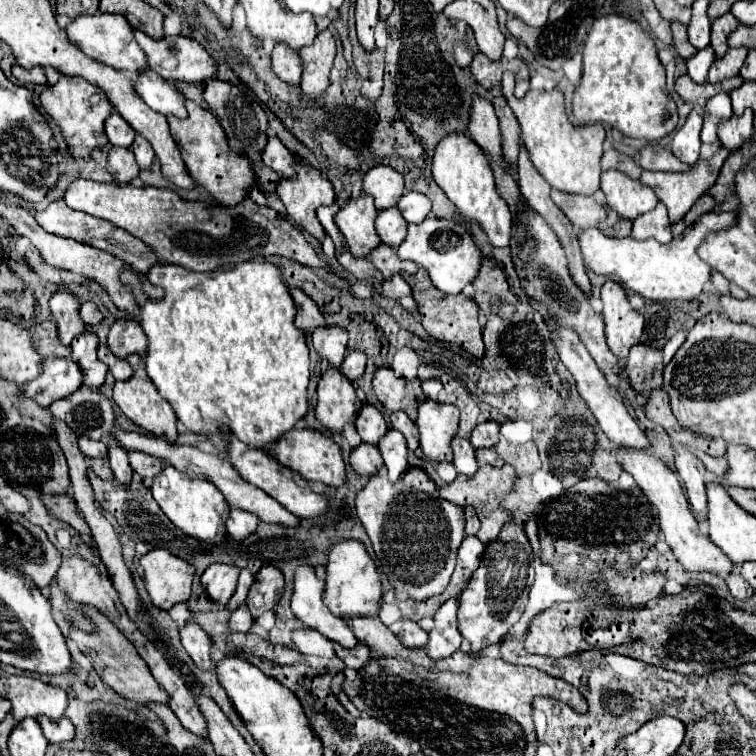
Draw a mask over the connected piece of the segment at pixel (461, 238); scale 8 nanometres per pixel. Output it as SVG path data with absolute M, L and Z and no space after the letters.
M426 217L418 225L408 225L408 235L398 247L398 257L414 261L418 267L426 269L434 287L446 295L456 295L464 285L472 283L480 269L480 251L474 245L466 227L438 217Z

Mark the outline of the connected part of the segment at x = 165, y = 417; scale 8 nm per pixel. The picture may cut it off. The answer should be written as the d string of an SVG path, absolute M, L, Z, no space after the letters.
M132 353L126 359L132 367L134 367L134 375L128 381L116 381L114 385L114 403L124 411L124 415L136 423L138 427L142 427L144 431L150 431L152 435L164 435L170 443L174 443L178 431L176 431L176 415L174 409L168 407L168 401L164 401L160 397L160 393L156 391L154 383L148 379L146 371L144 371L144 361L140 355Z

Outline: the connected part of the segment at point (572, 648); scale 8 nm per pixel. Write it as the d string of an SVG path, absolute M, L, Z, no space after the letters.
M556 603L530 621L524 637L524 649L528 653L562 657L588 649L586 641L580 637L580 623L576 617L572 617L570 611L564 613L568 607L566 603Z

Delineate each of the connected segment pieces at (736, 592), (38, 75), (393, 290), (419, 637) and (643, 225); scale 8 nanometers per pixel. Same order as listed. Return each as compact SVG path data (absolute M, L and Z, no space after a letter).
M734 569L732 573L728 573L728 577L724 577L724 579L726 579L726 585L728 585L732 597L736 597L736 599L748 599L754 593L754 589L748 585L748 581L744 581L740 577L738 569Z
M14 65L14 67L12 67L12 75L14 75L20 83L34 83L34 85L46 83L46 73L44 73L42 67L34 67L34 69L26 71L26 69Z
M394 275L390 281L384 281L380 285L380 295L386 299L402 299L412 295L412 289L400 275Z
M396 621L390 625L390 631L406 645L406 647L424 647L428 641L428 633L414 621Z
M658 203L656 209L652 209L650 213L644 213L642 217L638 217L632 225L632 237L640 239L640 241L642 239L656 239L662 245L672 241L666 207L662 203Z

